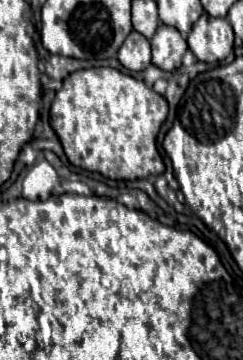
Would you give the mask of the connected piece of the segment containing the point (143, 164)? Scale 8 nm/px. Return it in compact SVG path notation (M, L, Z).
M89 68L77 70L63 80L63 86L51 104L51 128L59 136L65 156L73 166L99 172L111 180L141 180L147 176L159 176L165 170L163 158L157 150L157 134L167 112L167 100L145 82L115 68Z

